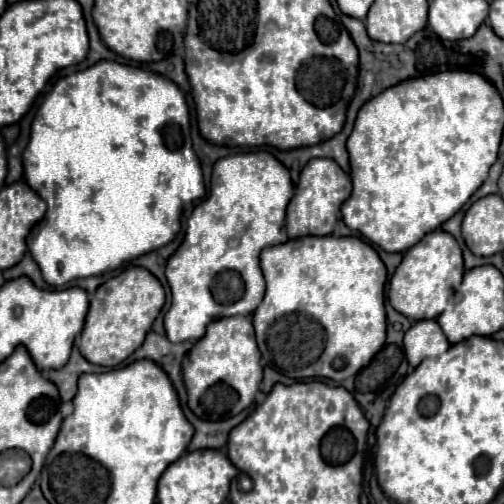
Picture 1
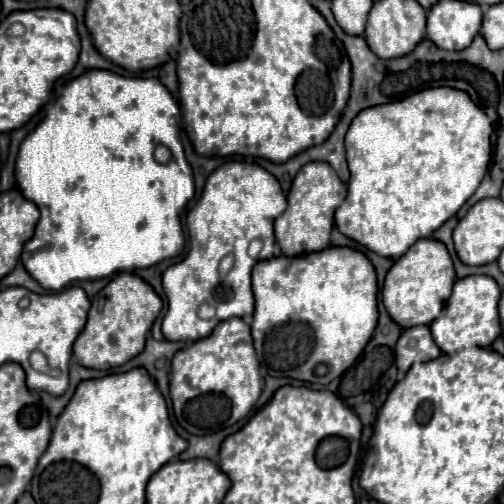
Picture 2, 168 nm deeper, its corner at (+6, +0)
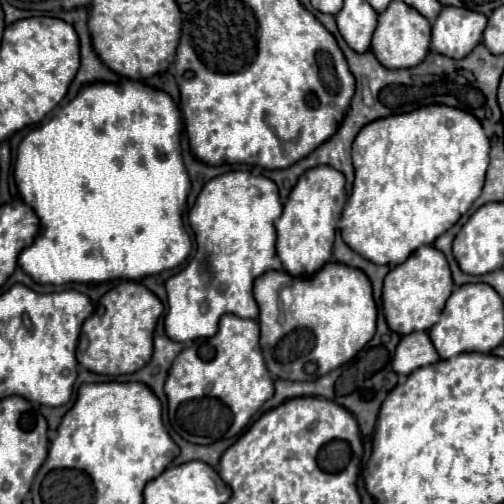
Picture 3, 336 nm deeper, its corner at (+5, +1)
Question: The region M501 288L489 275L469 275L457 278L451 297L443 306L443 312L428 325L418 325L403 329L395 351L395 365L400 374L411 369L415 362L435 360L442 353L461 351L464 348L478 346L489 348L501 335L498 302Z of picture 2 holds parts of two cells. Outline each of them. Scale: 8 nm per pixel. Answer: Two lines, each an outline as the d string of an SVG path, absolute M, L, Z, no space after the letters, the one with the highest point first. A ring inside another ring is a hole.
M469 275L457 278L451 297L443 306L443 312L430 323L432 338L442 353L458 352L473 346L489 348L501 335L498 309L500 297L501 288L489 275Z
M428 325L403 329L394 351L395 365L400 374L408 372L415 362L435 360L442 355L442 350L434 342Z

